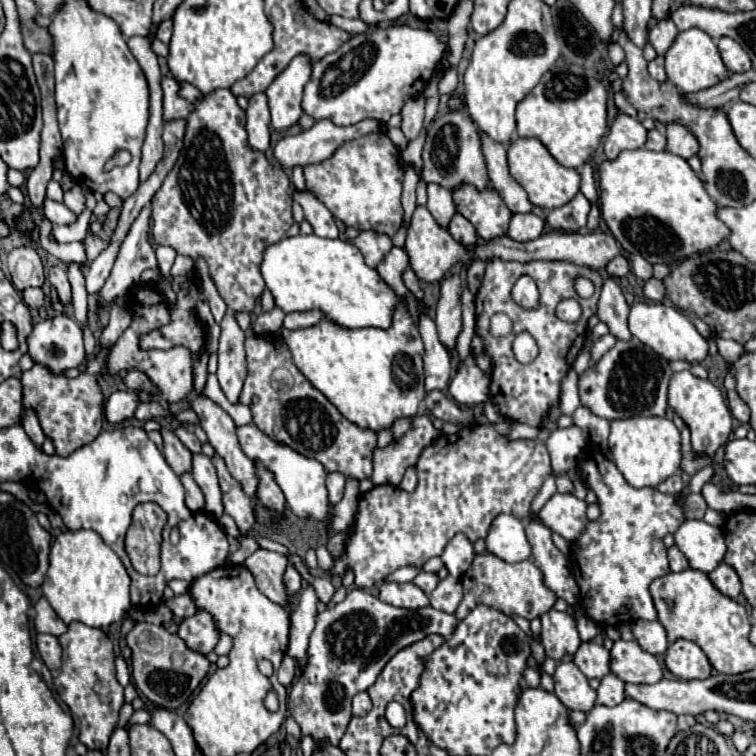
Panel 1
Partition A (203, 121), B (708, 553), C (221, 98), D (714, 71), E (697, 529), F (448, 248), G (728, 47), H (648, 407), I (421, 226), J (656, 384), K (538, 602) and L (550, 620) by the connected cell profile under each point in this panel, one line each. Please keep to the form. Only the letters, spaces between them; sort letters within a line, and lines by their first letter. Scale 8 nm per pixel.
A C
B E
D
F I
G
H J
K
L

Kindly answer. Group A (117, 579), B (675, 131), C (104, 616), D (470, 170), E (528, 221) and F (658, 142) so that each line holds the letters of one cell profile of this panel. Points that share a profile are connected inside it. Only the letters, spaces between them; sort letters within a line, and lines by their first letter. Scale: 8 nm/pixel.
A C
B
D
E
F

